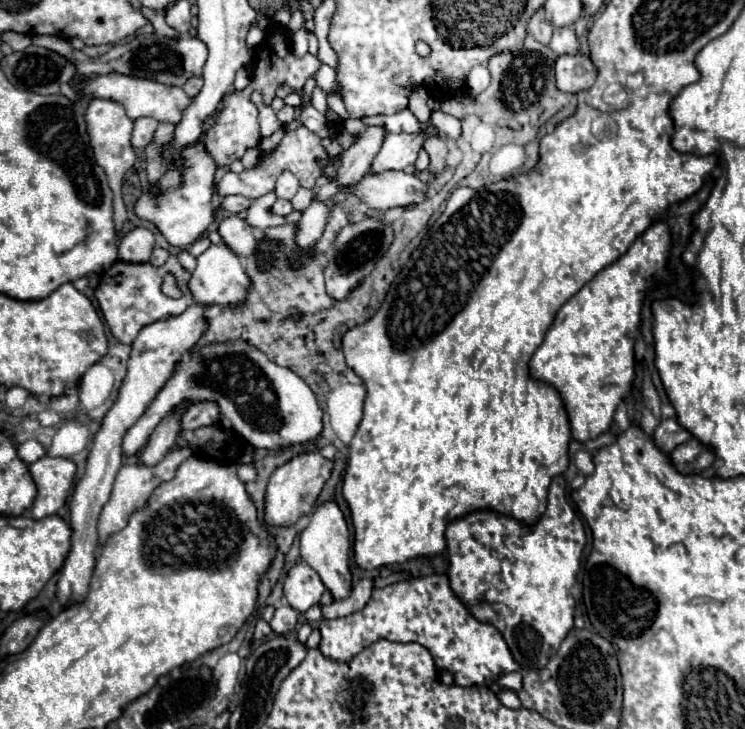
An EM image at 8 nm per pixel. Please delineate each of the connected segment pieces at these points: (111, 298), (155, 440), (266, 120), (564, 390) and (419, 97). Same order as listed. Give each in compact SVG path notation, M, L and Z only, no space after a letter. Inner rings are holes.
M169 256L169 260L163 264L163 266L151 266L151 264L131 264L131 262L123 262L123 260L117 260L111 268L107 268L103 274L101 274L101 280L99 280L99 286L95 288L95 298L99 302L99 308L105 316L105 322L109 324L113 336L123 342L123 344L133 344L133 340L137 338L139 330L143 326L149 326L157 320L163 320L167 316L177 316L181 312L185 312L187 306L193 304L193 294L187 286L191 278L191 272L187 272L177 256ZM171 272L177 276L179 280L179 286L183 290L183 298L175 300L175 298L167 298L163 292L161 292L161 280L163 276Z
M181 402L169 416L165 416L159 422L159 426L155 428L155 432L149 438L147 448L143 448L143 452L141 452L143 464L147 464L147 466L157 464L167 454L167 450L175 444L175 438L181 432L181 416L185 414L187 408L189 408L189 402Z
M271 108L259 110L259 124L261 124L261 136L271 136L281 126L281 122L277 120L277 116Z
M665 222L649 228L619 260L605 266L573 298L569 298L541 348L529 362L533 378L559 388L571 422L573 438L593 440L607 432L619 402L631 392L635 380L635 334L641 326L641 308L647 290L655 288L655 278L665 278L665 266L671 252L671 234Z
M419 86L411 92L409 98L409 110L413 112L413 116L419 120L421 126L427 126L429 118L431 118L431 110L429 110L429 90L425 86Z

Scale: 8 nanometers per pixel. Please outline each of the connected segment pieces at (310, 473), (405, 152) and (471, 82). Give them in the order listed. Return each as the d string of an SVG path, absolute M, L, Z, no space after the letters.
M319 450L315 452L301 452L279 466L269 480L267 494L265 494L265 520L275 526L289 526L295 524L305 512L315 508L317 496L321 494L325 482L329 480L333 470L333 460L325 458Z
M425 132L415 134L389 134L385 144L381 146L379 154L371 164L371 172L383 170L405 170L407 166L415 164L423 142L427 140Z
M475 66L465 78L465 86L471 94L479 94L489 86L489 70L485 66Z

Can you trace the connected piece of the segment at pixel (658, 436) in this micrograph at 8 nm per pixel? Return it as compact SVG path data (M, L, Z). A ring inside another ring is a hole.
M675 418L661 420L659 426L657 426L657 430L653 432L653 440L655 440L657 448L659 448L663 454L671 452L675 446L687 442L689 438L691 438L691 434L685 432L685 430L677 424Z

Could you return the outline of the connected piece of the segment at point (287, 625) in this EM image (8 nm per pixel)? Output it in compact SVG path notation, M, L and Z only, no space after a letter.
M279 606L271 620L271 628L279 636L293 632L297 628L297 612L291 606Z

